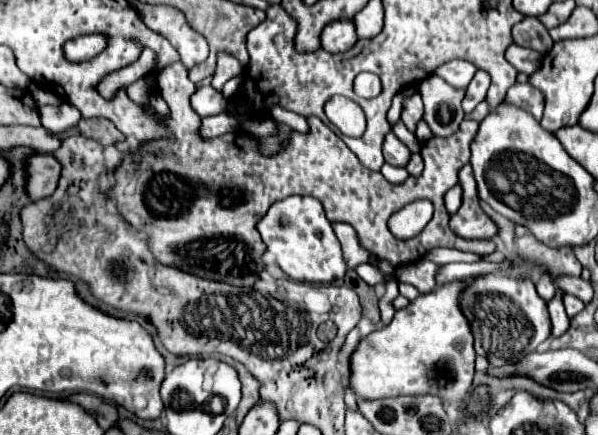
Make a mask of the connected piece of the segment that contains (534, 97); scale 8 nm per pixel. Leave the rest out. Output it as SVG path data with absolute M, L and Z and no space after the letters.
M514 84L510 88L510 94L506 94L506 102L522 106L524 110L530 110L538 120L542 118L544 94L530 84Z

